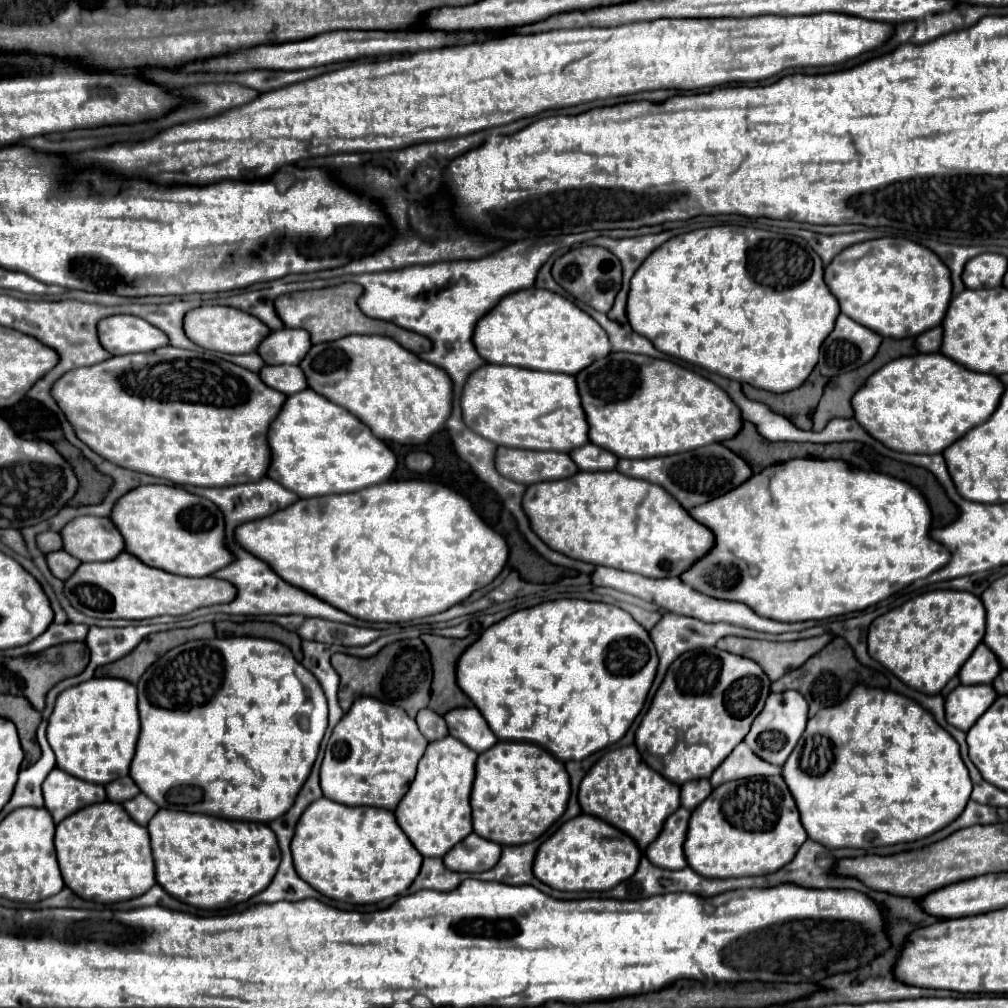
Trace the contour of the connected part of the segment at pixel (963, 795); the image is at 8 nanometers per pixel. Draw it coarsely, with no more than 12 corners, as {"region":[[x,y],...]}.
{"region":[[856,686],[782,766],[826,848],[914,842],[958,818],[958,744]]}

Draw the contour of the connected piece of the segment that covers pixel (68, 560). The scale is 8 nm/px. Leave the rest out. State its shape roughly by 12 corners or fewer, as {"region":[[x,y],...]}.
{"region":[[66,550],[46,554],[52,574],[68,580],[82,564]]}

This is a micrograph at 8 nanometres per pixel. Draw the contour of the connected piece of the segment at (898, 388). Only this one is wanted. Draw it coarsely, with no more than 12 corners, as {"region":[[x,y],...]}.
{"region":[[942,352],[884,364],[854,418],[884,446],[938,454],[1004,384]]}

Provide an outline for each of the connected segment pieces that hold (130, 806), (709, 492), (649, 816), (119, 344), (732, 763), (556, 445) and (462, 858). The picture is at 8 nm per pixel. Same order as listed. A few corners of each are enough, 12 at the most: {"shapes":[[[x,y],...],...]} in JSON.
{"shapes":[[[144,794],[122,806],[140,826],[146,826],[158,806]],[[724,444],[620,460],[618,472],[666,488],[686,510],[744,484]],[[636,746],[606,752],[578,802],[646,850],[680,788]],[[108,316],[98,326],[112,356],[152,352],[168,336],[138,316]],[[740,742],[710,776],[712,788],[738,778],[774,776],[780,766]],[[484,364],[468,428],[498,446],[588,444],[574,376]],[[472,832],[444,856],[454,872],[484,872],[500,846]]]}

